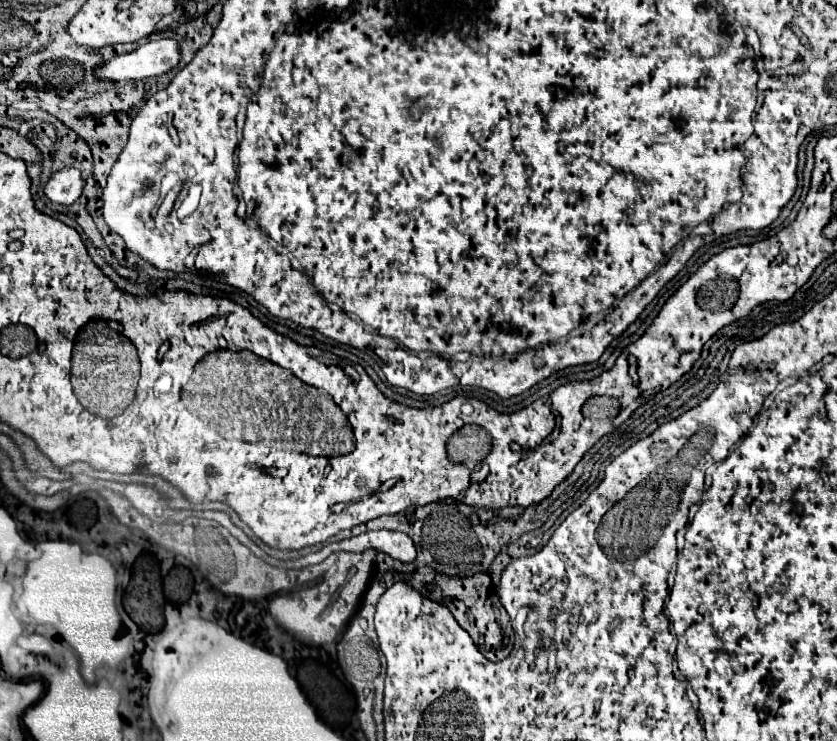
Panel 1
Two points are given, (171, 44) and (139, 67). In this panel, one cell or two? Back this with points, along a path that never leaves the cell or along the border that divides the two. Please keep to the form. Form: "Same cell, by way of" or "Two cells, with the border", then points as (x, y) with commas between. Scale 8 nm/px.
Same cell, by way of (154, 56)

